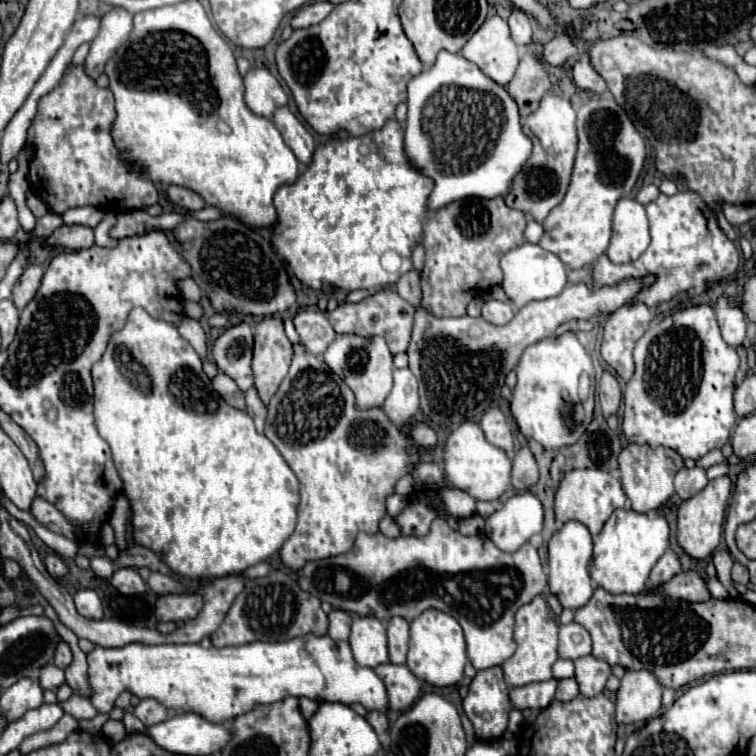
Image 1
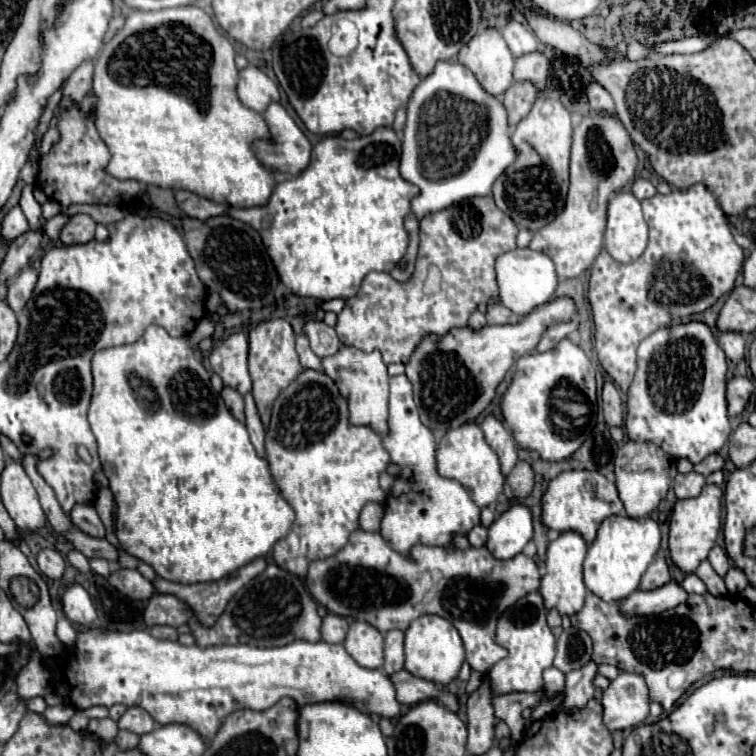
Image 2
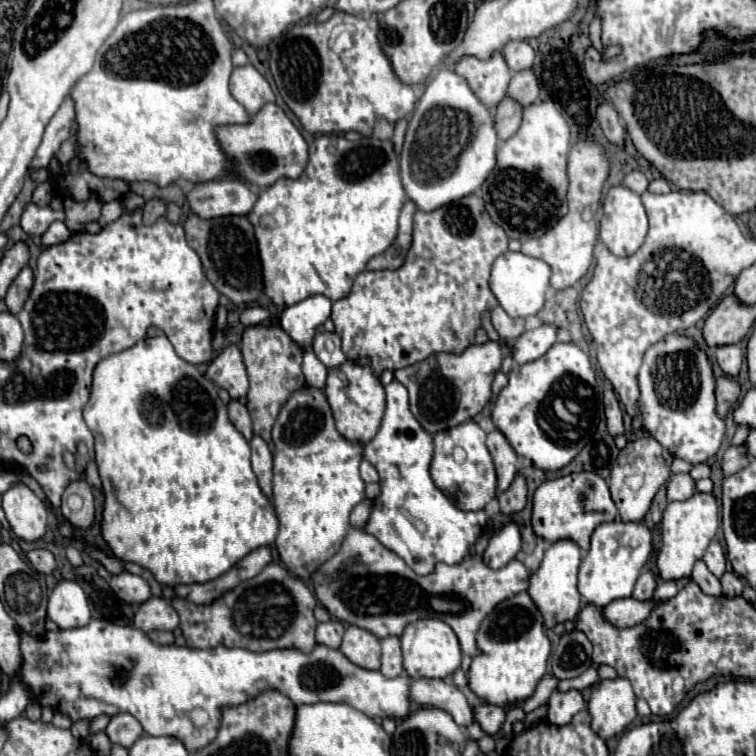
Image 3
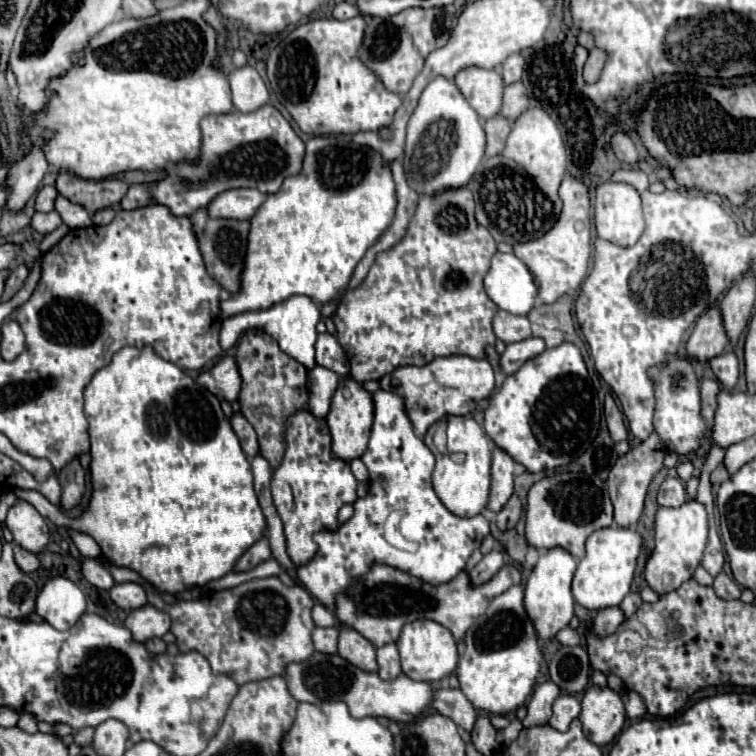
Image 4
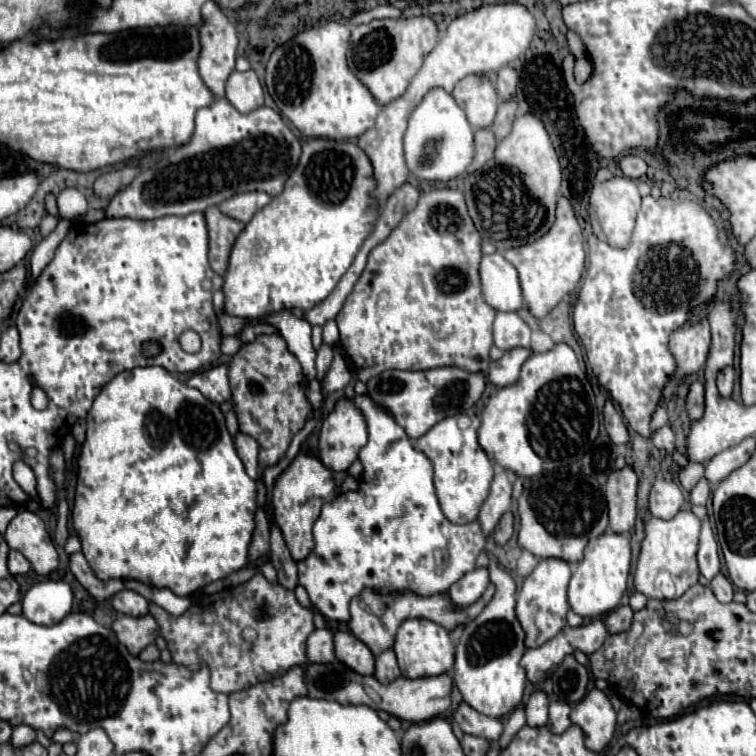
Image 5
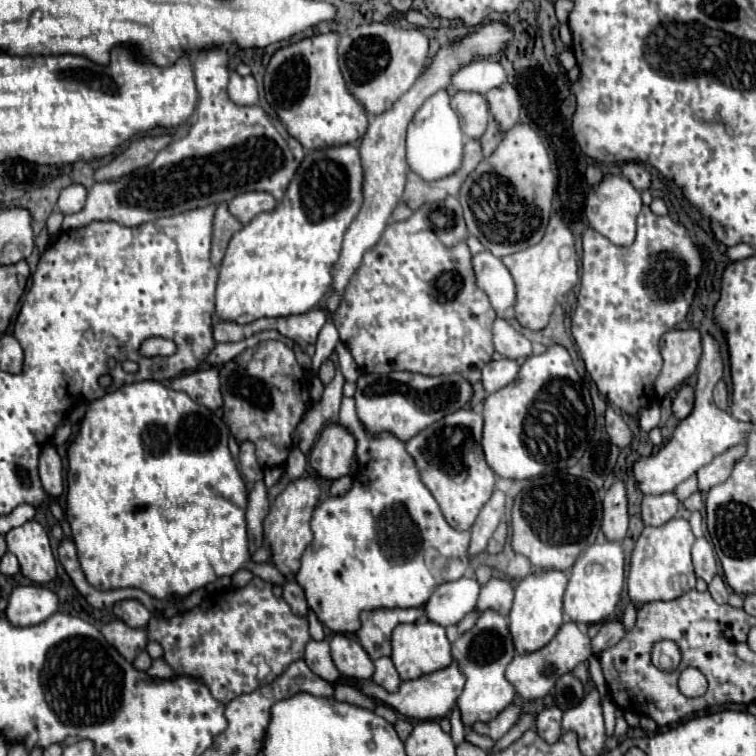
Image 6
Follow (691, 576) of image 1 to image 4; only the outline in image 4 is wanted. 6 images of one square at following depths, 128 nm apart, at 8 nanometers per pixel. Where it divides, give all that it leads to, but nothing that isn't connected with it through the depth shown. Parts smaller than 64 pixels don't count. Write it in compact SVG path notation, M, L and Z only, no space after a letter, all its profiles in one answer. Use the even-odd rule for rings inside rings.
M618 606L604 608L598 612L598 616L592 620L592 632L596 638L606 638L612 632L618 630L618 626L624 622L624 616Z

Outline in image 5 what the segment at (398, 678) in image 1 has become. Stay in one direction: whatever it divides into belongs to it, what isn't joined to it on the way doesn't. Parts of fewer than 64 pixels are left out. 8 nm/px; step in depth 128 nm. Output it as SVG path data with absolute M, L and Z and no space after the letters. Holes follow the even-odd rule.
M460 704L460 708L452 714L454 722L460 726L462 732L472 734L472 736L480 736L486 740L498 740L498 736L502 734L502 720L484 716L472 708L468 708L468 704Z

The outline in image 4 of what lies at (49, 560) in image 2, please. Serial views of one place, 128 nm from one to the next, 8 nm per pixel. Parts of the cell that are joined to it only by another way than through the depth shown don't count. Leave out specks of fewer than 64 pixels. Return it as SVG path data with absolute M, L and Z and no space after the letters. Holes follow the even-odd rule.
M14 546L14 560L16 560L16 564L18 564L18 568L22 570L22 572L34 572L36 568L38 568L38 556L34 556L34 554L30 554L30 552L26 552L24 548L20 548L20 546Z

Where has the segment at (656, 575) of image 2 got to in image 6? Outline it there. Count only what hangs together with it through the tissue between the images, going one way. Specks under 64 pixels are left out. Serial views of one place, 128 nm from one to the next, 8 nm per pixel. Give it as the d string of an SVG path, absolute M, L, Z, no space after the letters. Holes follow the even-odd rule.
M606 622L606 624L602 624L600 632L598 632L598 634L592 638L592 642L590 642L592 654L598 656L600 652L612 648L614 644L620 642L620 638L622 638L624 634L626 634L626 632L624 632L624 628L622 628L620 622Z

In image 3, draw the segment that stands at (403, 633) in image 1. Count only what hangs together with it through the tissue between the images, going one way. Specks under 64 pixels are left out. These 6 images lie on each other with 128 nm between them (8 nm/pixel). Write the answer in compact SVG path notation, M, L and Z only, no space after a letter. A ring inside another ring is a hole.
M388 636L388 638L380 640L380 644L382 644L382 668L380 668L380 672L386 678L400 676L404 672L400 640L396 636Z

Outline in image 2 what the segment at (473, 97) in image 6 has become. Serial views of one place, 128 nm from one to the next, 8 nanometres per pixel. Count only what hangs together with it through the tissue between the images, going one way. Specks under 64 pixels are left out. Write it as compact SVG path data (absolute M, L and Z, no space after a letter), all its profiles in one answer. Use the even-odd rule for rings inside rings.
M484 30L464 44L458 52L458 62L472 70L480 86L496 98L500 98L514 82L514 56L496 30Z

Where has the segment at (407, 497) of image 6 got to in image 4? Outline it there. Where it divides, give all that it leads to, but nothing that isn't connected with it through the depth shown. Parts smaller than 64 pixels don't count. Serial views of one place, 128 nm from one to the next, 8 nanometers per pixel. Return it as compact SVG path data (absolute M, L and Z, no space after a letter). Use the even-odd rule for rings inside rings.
M384 390L374 392L372 398L374 424L368 450L362 454L362 462L370 472L370 490L364 498L354 502L354 516L338 526L338 530L324 528L314 534L318 552L308 564L296 568L296 576L308 594L330 610L336 610L336 594L340 594L354 578L366 574L372 568L372 562L398 568L432 586L450 582L466 570L468 558L476 548L480 548L482 538L490 532L490 522L482 514L474 518L458 518L438 500L430 480L436 458L432 450L414 434L402 400ZM406 502L408 508L416 508L416 512L420 512L418 518L422 522L422 536L416 544L416 552L394 548L384 538L386 518L392 510L406 506Z

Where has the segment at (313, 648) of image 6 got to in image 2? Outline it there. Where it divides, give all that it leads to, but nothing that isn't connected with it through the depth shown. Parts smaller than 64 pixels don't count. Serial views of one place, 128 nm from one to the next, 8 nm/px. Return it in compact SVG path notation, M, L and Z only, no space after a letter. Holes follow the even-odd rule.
M328 614L322 620L322 640L330 642L330 644L342 644L348 632L348 622L342 616L336 614Z

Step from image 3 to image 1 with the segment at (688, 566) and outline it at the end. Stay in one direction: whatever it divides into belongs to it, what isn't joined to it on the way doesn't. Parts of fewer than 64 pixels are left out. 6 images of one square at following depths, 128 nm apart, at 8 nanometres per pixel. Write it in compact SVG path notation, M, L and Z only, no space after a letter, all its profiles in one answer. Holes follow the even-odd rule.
M722 476L716 480L710 480L708 486L698 492L696 496L684 500L678 508L678 522L676 522L676 540L680 548L694 560L704 560L710 556L716 546L720 544L722 536L722 524L724 524L724 510L726 510L726 500L730 496L730 478Z

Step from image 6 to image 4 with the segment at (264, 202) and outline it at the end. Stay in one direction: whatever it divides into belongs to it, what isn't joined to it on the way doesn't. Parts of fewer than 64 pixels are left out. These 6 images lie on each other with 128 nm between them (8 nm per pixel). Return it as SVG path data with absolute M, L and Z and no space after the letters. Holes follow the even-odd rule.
M236 188L232 192L222 192L208 204L208 214L216 218L250 220L258 208L264 204L266 194L256 188Z

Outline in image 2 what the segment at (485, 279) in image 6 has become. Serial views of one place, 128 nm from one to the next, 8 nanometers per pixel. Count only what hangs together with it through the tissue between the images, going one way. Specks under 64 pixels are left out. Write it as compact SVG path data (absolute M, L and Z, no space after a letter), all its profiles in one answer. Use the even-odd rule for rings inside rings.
M516 248L498 256L496 276L498 276L498 286L500 286L500 302L518 316L526 316L538 306L546 304L558 286L552 260L544 256L542 252L534 252L530 248Z

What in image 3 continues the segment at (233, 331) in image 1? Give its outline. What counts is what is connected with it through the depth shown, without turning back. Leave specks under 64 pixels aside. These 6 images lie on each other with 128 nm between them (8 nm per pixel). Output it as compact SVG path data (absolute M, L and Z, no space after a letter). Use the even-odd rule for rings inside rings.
M238 346L224 348L208 366L206 376L220 388L228 390L232 400L246 396L248 392L248 376L242 362L242 354Z

